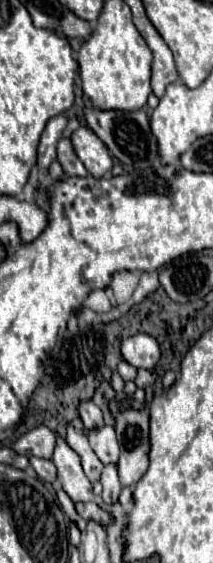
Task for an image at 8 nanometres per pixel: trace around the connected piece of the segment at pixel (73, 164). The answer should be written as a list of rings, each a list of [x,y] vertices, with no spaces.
[[[62,138],[58,142],[58,162],[62,164],[66,176],[86,176],[88,174],[84,164],[80,162],[80,158],[74,152],[70,138]]]

